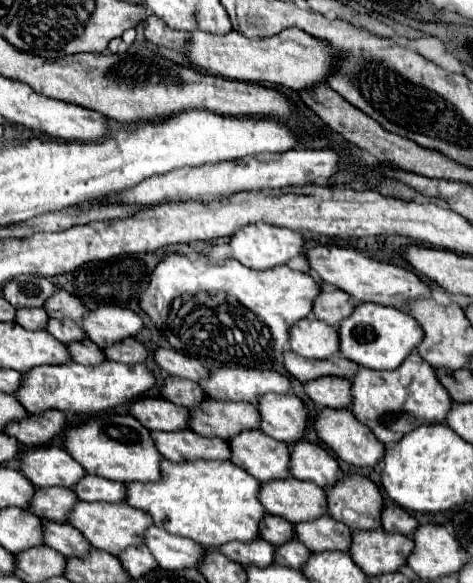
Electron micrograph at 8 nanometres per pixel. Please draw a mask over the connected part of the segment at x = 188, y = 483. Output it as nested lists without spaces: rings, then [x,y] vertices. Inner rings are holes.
[[[194,460],[194,462],[160,462],[160,478],[156,482],[128,482],[128,502],[132,508],[144,510],[152,516],[158,528],[168,530],[170,534],[190,538],[202,546],[222,546],[226,542],[252,542],[258,540],[258,522],[264,518],[266,510],[258,502],[260,484],[246,470],[240,470],[232,462],[212,462],[212,460]]]

